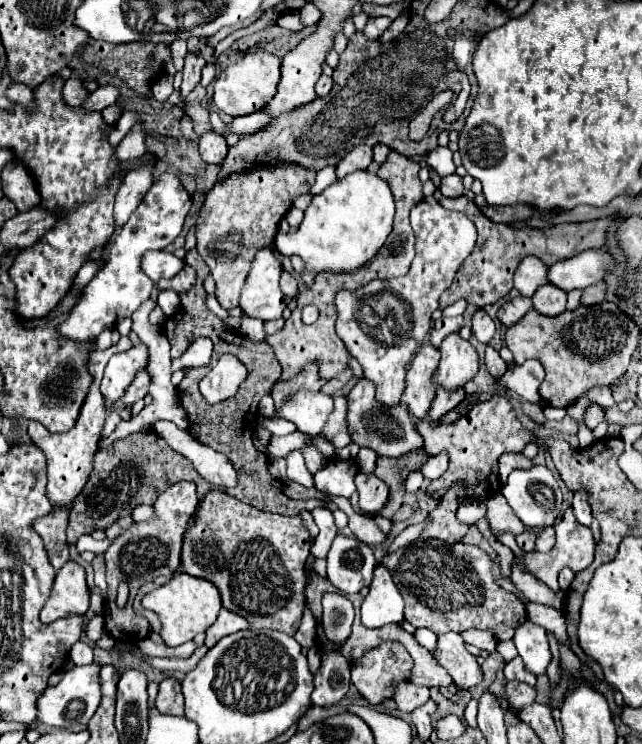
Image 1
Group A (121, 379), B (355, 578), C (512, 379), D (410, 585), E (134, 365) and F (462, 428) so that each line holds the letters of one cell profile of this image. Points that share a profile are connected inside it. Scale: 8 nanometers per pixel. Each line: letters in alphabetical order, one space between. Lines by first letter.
A E
B
C
D
F

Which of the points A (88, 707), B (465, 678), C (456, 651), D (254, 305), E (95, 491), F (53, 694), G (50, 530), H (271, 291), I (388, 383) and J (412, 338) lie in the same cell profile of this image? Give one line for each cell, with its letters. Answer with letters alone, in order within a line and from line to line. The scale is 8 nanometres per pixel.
A F
B C
D H
E
G
I J

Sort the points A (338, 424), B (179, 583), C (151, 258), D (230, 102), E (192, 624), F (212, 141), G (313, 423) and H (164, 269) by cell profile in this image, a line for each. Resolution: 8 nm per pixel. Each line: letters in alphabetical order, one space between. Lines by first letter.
A
B E
C H
D
F
G

